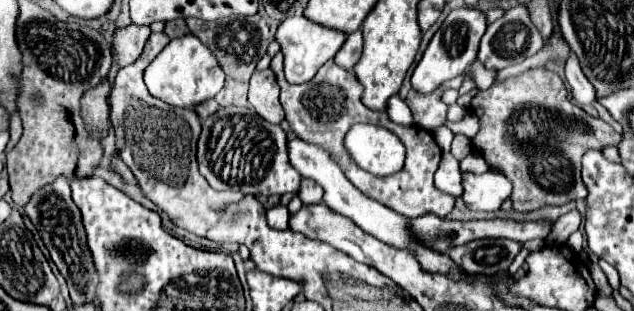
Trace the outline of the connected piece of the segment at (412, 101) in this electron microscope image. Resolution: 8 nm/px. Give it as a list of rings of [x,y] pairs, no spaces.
[[[461,76],[445,82],[439,90],[435,90],[433,94],[419,94],[415,90],[409,92],[407,96],[407,106],[411,108],[413,112],[413,120],[417,126],[425,128],[425,130],[435,130],[439,128],[441,124],[445,124],[445,114],[447,114],[447,104],[441,100],[443,92],[449,90],[449,88],[457,88],[461,84]]]

